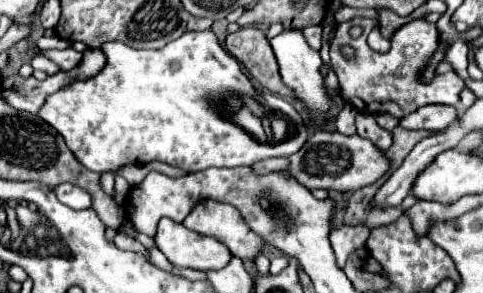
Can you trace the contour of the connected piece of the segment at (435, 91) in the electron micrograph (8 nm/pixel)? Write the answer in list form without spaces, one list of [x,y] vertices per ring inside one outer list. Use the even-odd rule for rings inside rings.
[[[355,17],[347,23],[339,23],[335,29],[335,37],[331,39],[331,65],[339,79],[341,95],[347,97],[351,103],[355,103],[353,107],[359,113],[377,113],[375,105],[387,103],[389,111],[385,113],[391,113],[395,119],[403,119],[405,115],[413,113],[423,105],[431,105],[431,103],[459,105],[459,93],[465,87],[465,83],[454,71],[442,76],[435,75],[431,83],[421,81],[421,69],[425,67],[427,59],[433,55],[433,51],[439,45],[439,31],[435,23],[427,23],[423,19],[413,19],[405,23],[403,27],[399,27],[399,31],[391,35],[391,49],[387,53],[377,53],[367,45],[367,35],[375,25],[377,25],[375,19]],[[355,25],[363,29],[361,37],[357,39],[349,35],[349,29]],[[343,45],[355,49],[355,55],[351,59],[341,53]]]

